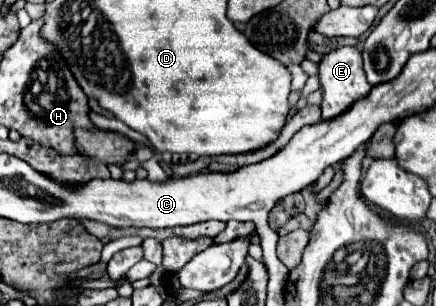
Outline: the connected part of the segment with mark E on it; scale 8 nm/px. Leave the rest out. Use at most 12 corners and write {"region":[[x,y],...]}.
{"region":[[356,47],[318,63],[322,119],[332,119],[372,89]]}

